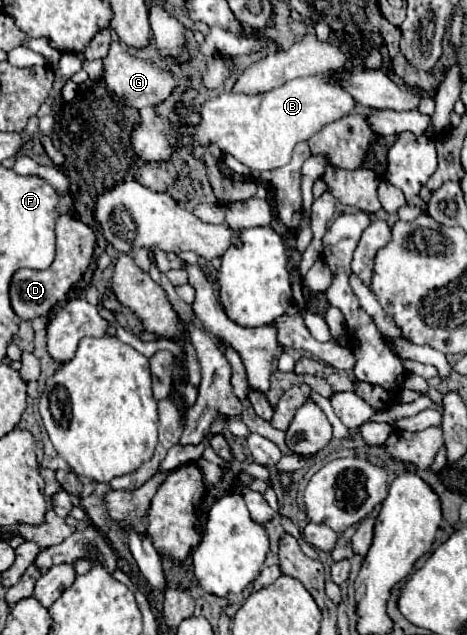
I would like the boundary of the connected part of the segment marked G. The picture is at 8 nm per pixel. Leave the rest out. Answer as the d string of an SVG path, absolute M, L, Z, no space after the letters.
M112 42L110 44L110 52L104 58L104 66L106 66L104 68L104 80L106 80L108 88L112 92L116 92L128 106L138 108L138 110L140 108L146 108L146 106L158 106L178 86L174 72L162 70L154 62L148 62L148 60L142 60L142 58L136 58L136 56L130 56L126 52L126 48L122 48L120 42Z

